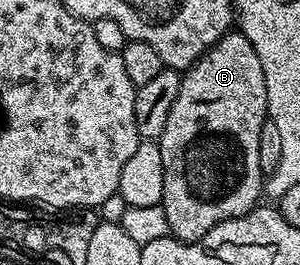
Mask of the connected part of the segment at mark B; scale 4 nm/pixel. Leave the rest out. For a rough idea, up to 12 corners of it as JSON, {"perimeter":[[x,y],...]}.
{"perimeter":[[225,33],[158,138],[177,241],[257,208],[258,51]]}

